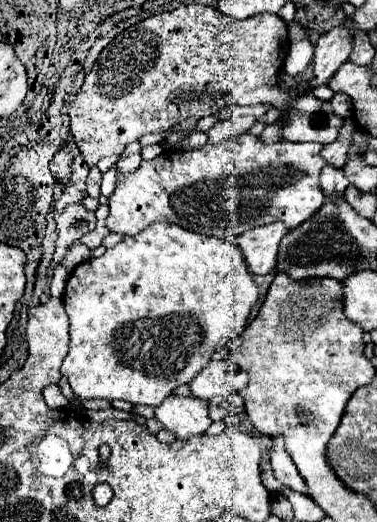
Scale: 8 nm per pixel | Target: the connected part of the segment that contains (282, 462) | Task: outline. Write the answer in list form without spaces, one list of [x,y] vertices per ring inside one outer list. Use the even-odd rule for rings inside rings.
[[[276,436],[272,438],[272,448],[270,448],[270,466],[274,470],[274,476],[288,488],[302,492],[304,494],[304,480],[300,478],[290,454],[284,448],[284,438]]]

